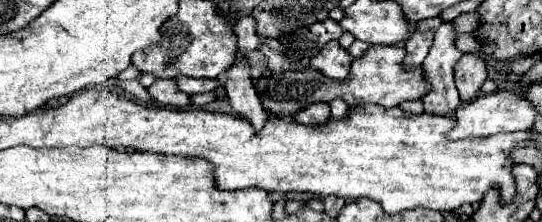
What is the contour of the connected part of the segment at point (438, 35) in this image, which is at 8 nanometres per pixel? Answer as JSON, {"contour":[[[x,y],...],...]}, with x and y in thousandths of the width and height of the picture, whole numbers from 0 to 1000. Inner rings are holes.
{"contour":[[[817,99],[810,135],[803,144],[803,189],[777,297],[784,369],[792,378],[788,423],[777,441],[784,505],[788,514],[836,514],[843,495],[847,459],[847,414],[839,405],[839,279],[851,261],[851,234],[839,216],[839,135],[828,99]]]}

